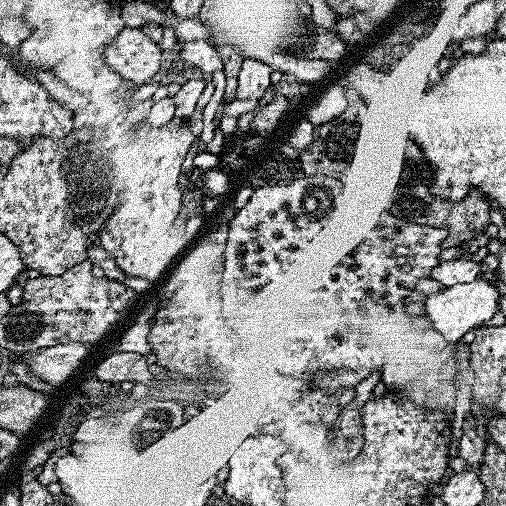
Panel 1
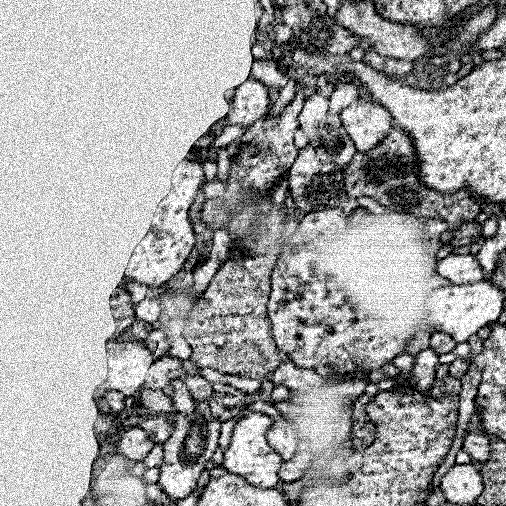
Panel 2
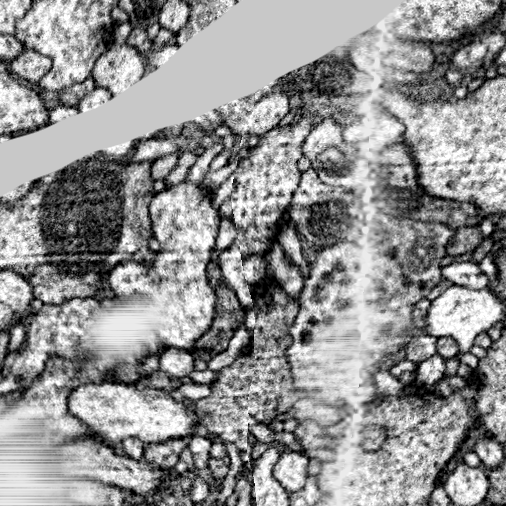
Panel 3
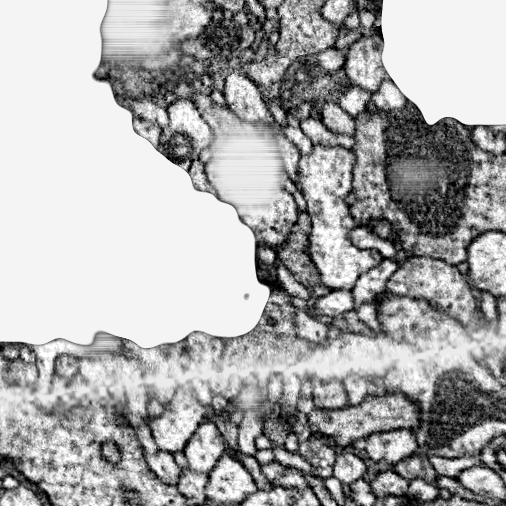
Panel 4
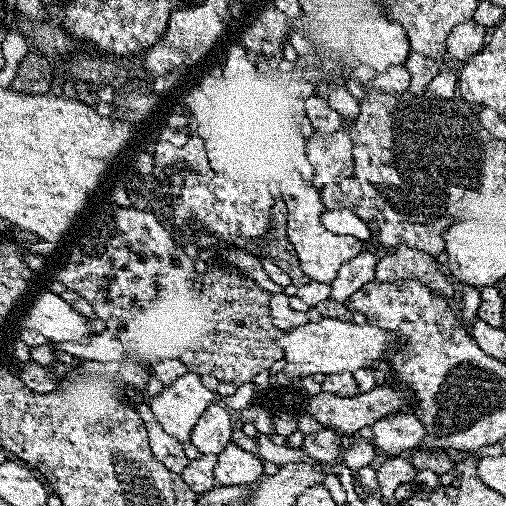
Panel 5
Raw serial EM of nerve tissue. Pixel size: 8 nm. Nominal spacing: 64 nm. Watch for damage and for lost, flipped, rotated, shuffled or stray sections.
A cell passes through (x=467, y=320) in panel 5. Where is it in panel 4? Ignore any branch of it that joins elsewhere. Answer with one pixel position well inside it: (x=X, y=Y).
(x=488, y=304)

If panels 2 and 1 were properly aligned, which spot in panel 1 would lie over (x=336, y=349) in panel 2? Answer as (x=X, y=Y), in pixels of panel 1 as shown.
(x=320, y=346)

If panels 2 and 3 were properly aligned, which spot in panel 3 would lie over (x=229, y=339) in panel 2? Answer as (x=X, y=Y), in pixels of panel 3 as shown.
(x=241, y=420)

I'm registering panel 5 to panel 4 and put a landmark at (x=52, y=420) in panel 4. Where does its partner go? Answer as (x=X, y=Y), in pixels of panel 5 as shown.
(x=46, y=400)

